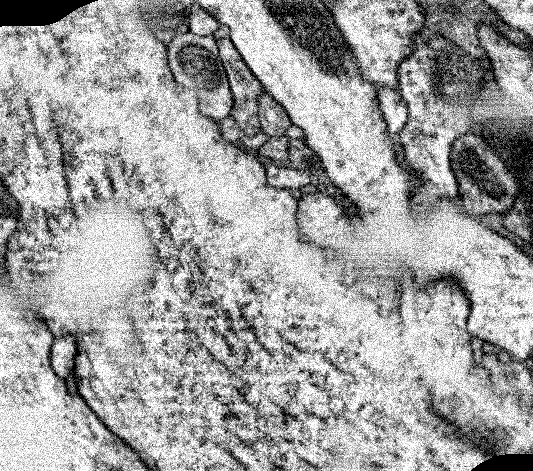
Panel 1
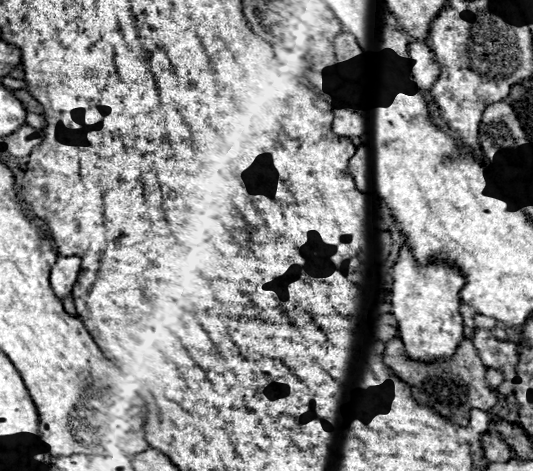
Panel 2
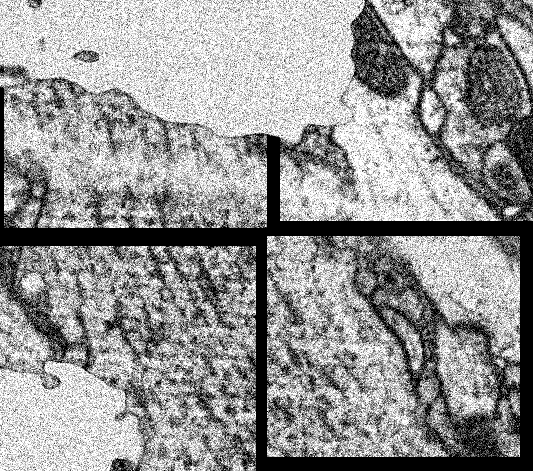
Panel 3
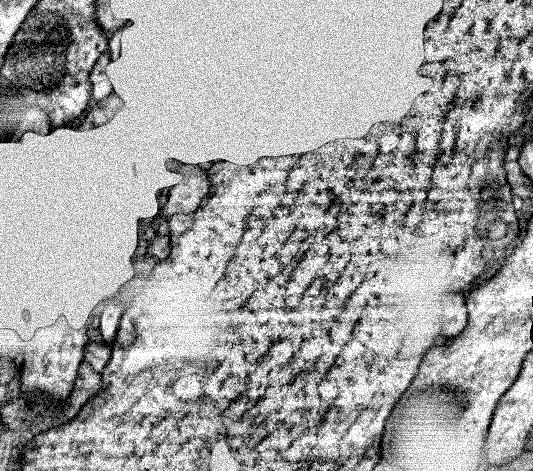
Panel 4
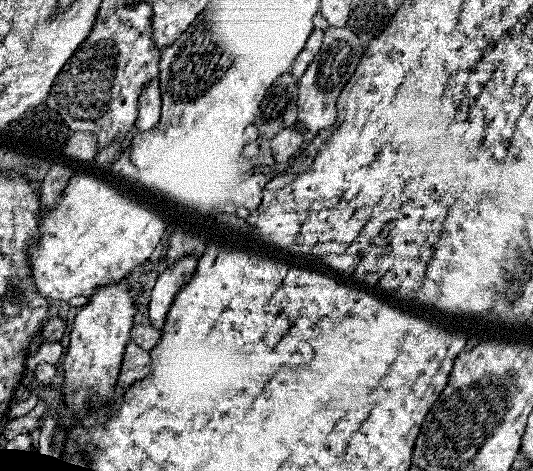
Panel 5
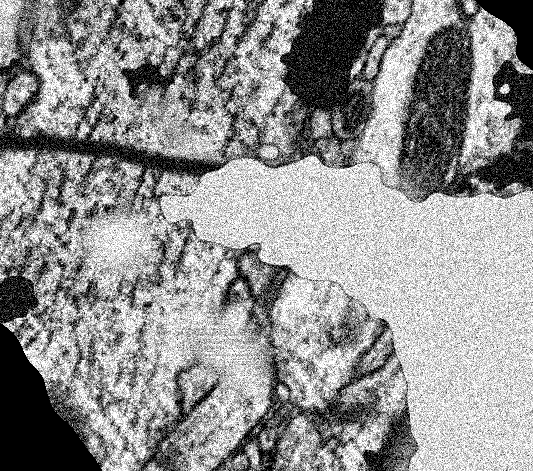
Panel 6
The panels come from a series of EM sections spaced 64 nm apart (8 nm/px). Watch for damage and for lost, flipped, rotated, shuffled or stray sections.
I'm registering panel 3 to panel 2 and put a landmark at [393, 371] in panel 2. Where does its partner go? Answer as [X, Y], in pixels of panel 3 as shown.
[438, 427]

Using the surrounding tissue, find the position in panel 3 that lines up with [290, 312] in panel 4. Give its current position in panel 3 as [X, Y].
[237, 372]

